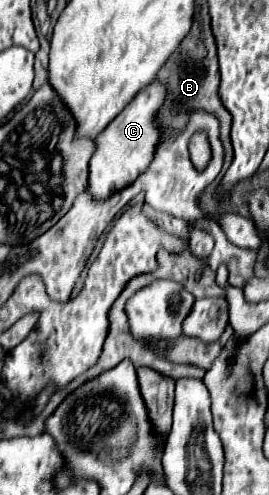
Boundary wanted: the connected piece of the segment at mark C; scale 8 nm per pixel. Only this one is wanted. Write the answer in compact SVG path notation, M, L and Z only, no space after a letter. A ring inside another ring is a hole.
M152 83L144 87L126 107L124 111L94 139L96 151L90 159L90 175L88 175L88 187L86 191L92 193L92 197L110 197L112 193L118 193L124 189L124 185L136 181L144 169L148 169L154 147L160 141L160 131L156 129L154 115L158 107L164 101L164 87L160 83Z

